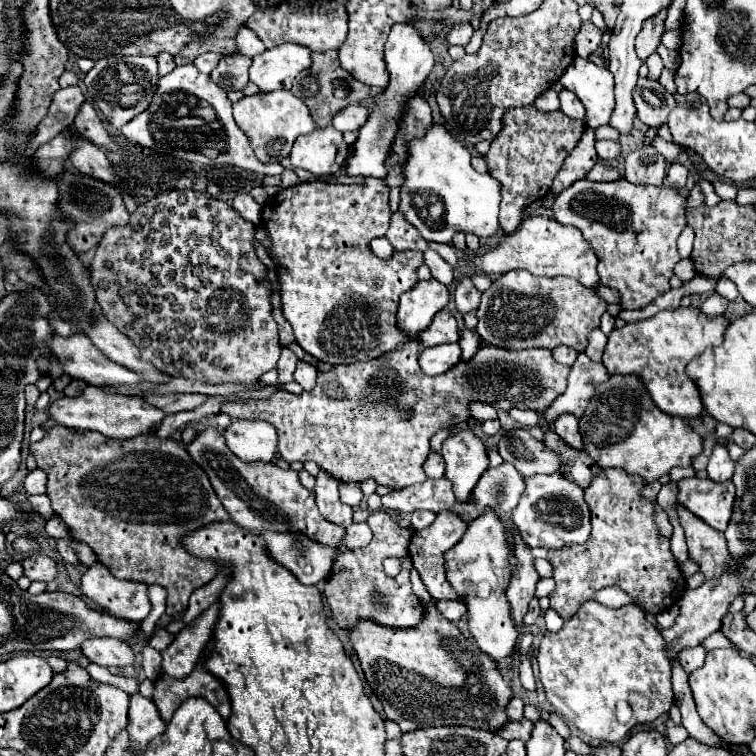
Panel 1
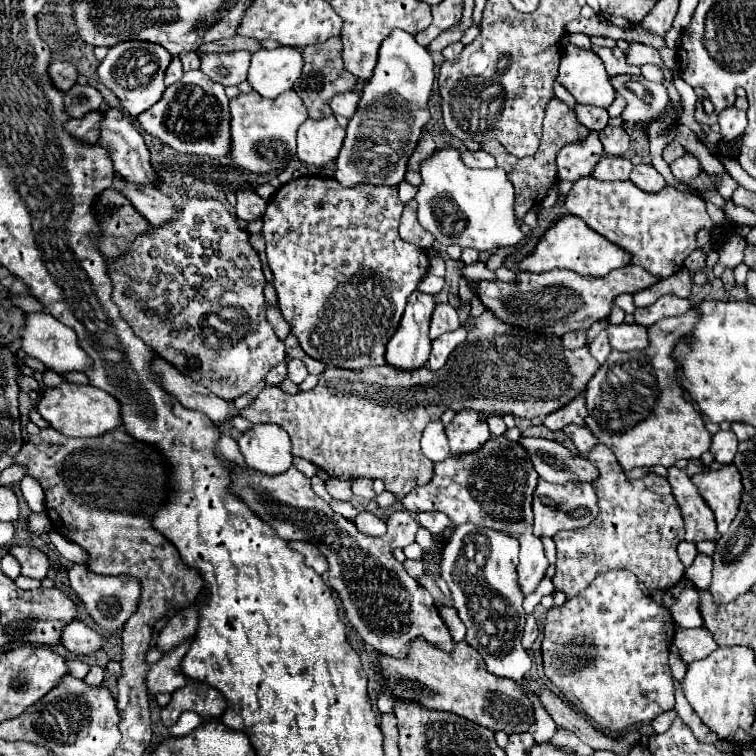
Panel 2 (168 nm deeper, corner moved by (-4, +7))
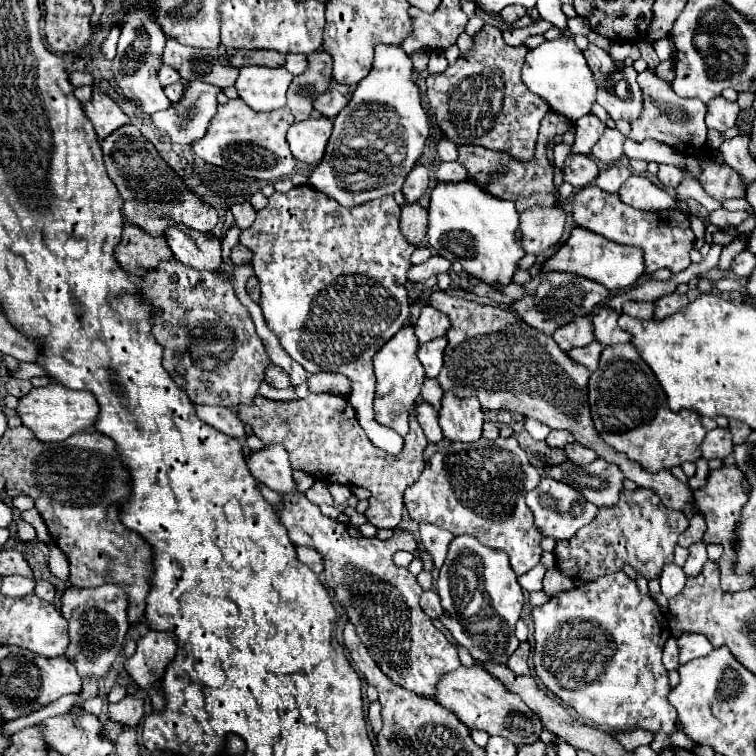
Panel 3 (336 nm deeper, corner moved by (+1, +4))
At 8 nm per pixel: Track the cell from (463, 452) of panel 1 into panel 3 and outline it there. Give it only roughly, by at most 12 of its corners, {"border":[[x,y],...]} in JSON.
{"border":[[442,397],[440,427],[448,441],[482,437],[476,399]]}

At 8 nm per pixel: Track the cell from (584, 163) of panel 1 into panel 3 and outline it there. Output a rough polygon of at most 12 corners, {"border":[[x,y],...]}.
{"border":[[570,153],[564,181],[576,189],[590,185],[600,169],[590,155]]}

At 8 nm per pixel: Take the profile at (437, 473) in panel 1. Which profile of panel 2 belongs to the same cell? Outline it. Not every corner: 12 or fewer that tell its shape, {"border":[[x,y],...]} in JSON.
{"border":[[441,420],[427,424],[421,450],[433,462],[449,456]]}

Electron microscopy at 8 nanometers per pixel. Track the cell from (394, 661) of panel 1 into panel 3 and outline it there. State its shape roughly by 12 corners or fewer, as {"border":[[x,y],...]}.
{"border":[[480,663],[438,679],[434,699],[470,729],[534,743],[540,719]]}

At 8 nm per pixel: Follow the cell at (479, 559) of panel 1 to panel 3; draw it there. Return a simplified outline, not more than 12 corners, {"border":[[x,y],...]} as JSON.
{"border":[[458,535],[442,619],[476,663],[506,665],[524,593],[504,551]]}

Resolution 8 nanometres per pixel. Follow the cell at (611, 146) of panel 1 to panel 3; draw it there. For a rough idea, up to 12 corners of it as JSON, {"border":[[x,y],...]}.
{"border":[[606,129],[592,155],[612,165],[624,153],[624,135]]}

